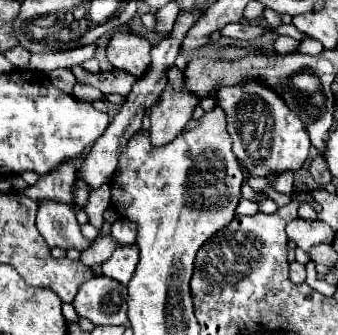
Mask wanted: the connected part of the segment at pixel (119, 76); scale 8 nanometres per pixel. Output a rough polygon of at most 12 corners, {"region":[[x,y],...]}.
{"region":[[82,65],[70,69],[78,83],[106,93],[128,95],[134,77],[112,69],[88,73]]}

